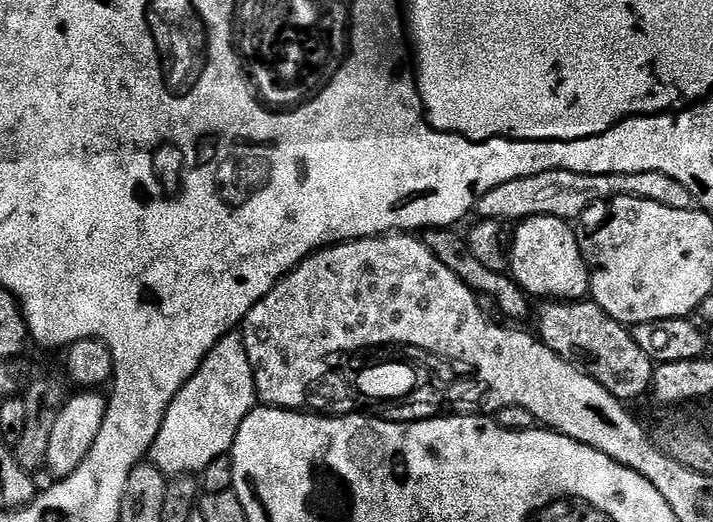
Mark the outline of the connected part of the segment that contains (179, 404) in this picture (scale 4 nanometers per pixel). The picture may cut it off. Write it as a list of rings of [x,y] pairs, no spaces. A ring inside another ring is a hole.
[[[239,331],[227,332],[214,350],[210,350],[194,378],[190,378],[190,382],[178,390],[174,402],[170,402],[170,410],[166,410],[162,418],[162,430],[158,430],[158,438],[154,438],[151,463],[169,478],[203,472],[214,458],[231,453],[242,422],[257,404],[254,370],[246,354],[243,335]]]

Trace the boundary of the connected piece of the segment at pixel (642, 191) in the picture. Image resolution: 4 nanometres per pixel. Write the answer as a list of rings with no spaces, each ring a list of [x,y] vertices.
[[[554,170],[553,172],[547,172],[546,174],[534,174],[530,178],[518,178],[514,182],[506,182],[506,186],[494,186],[494,190],[487,192],[484,197],[476,201],[474,209],[477,217],[486,220],[503,220],[505,222],[519,222],[521,220],[527,220],[529,216],[553,216],[554,218],[562,218],[569,222],[575,221],[575,216],[580,216],[587,210],[591,204],[596,204],[599,200],[605,200],[605,202],[611,201],[617,196],[633,196],[634,198],[642,198],[646,202],[658,202],[658,206],[670,206],[670,210],[686,210],[693,207],[694,201],[690,190],[686,190],[686,186],[682,186],[682,182],[678,182],[678,178],[670,178],[670,174],[618,174],[617,176],[595,176],[594,174],[574,174],[573,172],[567,172],[566,170]]]

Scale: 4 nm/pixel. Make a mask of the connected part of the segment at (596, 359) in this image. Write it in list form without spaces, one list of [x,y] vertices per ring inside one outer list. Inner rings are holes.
[[[591,299],[571,302],[544,302],[540,317],[536,320],[535,331],[554,354],[569,360],[577,368],[584,369],[598,383],[606,386],[614,398],[625,402],[647,397],[652,387],[654,365],[647,354],[634,342],[631,331],[618,323],[606,310],[602,310]],[[540,331],[540,332],[539,332]]]

